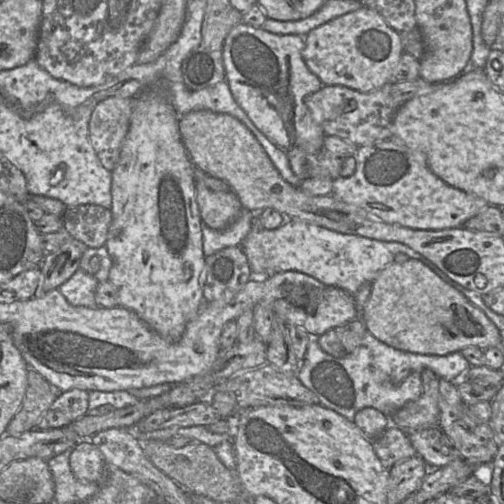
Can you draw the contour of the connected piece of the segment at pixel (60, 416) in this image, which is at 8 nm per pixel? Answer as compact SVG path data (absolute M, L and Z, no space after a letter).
M72 389L67 392L60 392L38 422L37 428L49 430L67 427L72 422L88 414L88 403L88 391Z

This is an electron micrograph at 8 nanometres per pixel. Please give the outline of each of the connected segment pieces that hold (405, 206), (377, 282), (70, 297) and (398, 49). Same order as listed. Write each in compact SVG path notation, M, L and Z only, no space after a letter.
M397 139L360 146L354 158L355 172L333 180L331 195L363 208L386 223L422 230L456 228L490 205L481 197L445 183L424 163L423 154L412 152Z
M417 259L392 262L381 271L372 283L372 290L361 318L367 331L377 339L396 349L427 355L447 355L460 352L465 347L475 346L482 350L501 347L501 335L497 326L486 314L472 304L461 292L444 282L428 266Z
M78 268L77 271L59 287L59 291L66 298L68 303L76 307L98 307L95 296L99 282Z
M362 5L359 9L336 17L311 30L304 37L303 60L323 85L342 85L368 93L394 81L394 72L404 53L401 39L386 20L375 10Z

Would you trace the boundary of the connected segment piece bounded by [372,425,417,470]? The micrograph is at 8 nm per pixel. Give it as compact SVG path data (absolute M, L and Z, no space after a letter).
M393 425L374 438L372 446L382 465L389 470L396 462L417 454L408 435Z

